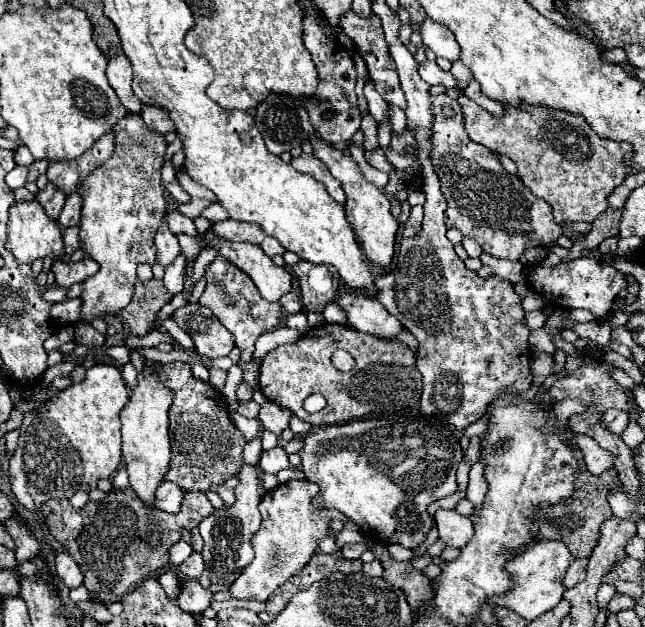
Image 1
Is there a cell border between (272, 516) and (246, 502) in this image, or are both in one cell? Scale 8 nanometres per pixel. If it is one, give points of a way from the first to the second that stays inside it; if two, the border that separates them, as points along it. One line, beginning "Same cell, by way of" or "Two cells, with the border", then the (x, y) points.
Two cells, with the border (249, 566), (249, 563), (254, 559), (254, 549), (250, 540), (259, 530), (262, 521), (260, 509), (258, 508), (261, 497)

